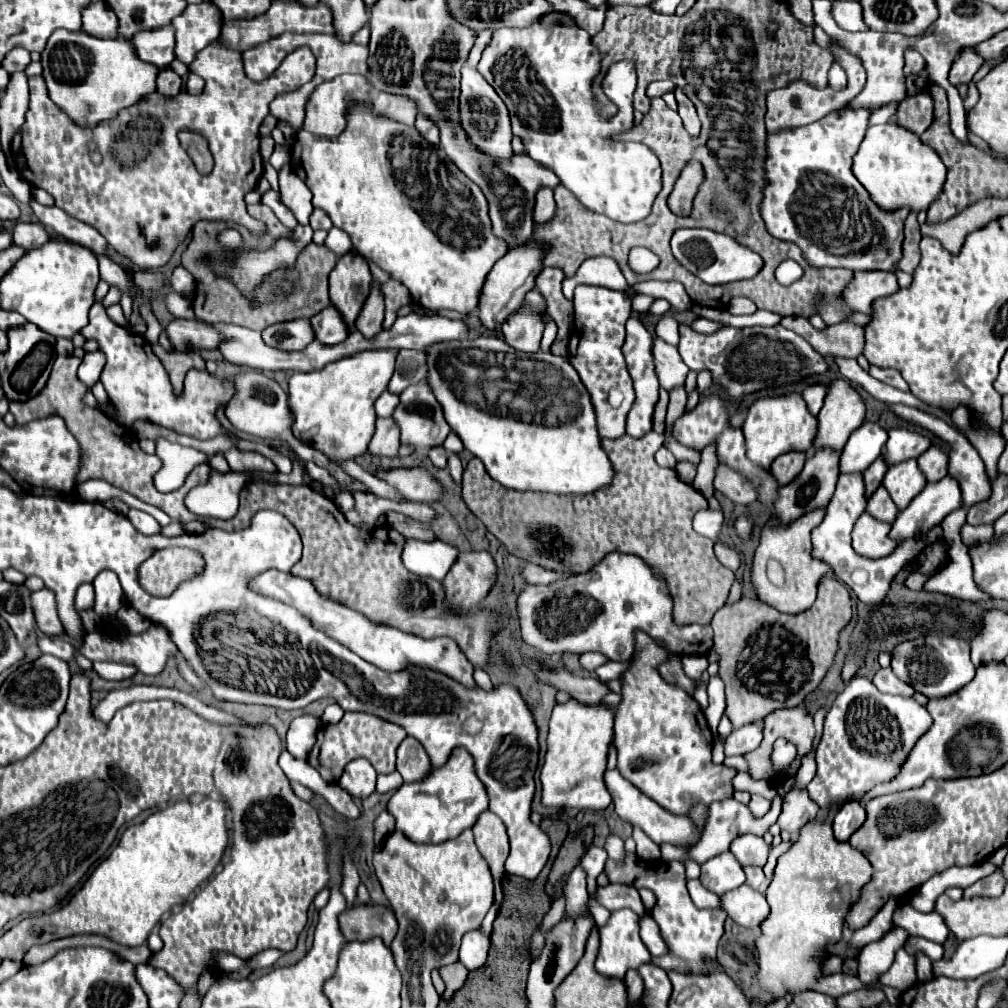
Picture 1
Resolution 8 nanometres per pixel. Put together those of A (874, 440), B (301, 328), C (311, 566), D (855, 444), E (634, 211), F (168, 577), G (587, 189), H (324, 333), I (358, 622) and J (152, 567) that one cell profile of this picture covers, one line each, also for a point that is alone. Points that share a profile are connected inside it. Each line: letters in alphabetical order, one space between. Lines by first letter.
A D
B
C
E G
F J
H
I

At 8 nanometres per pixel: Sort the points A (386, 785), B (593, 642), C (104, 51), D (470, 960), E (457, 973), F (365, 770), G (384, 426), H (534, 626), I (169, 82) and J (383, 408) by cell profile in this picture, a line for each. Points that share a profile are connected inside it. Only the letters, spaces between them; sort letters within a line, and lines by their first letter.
A
B H
C
D
E
F
G
I
J

